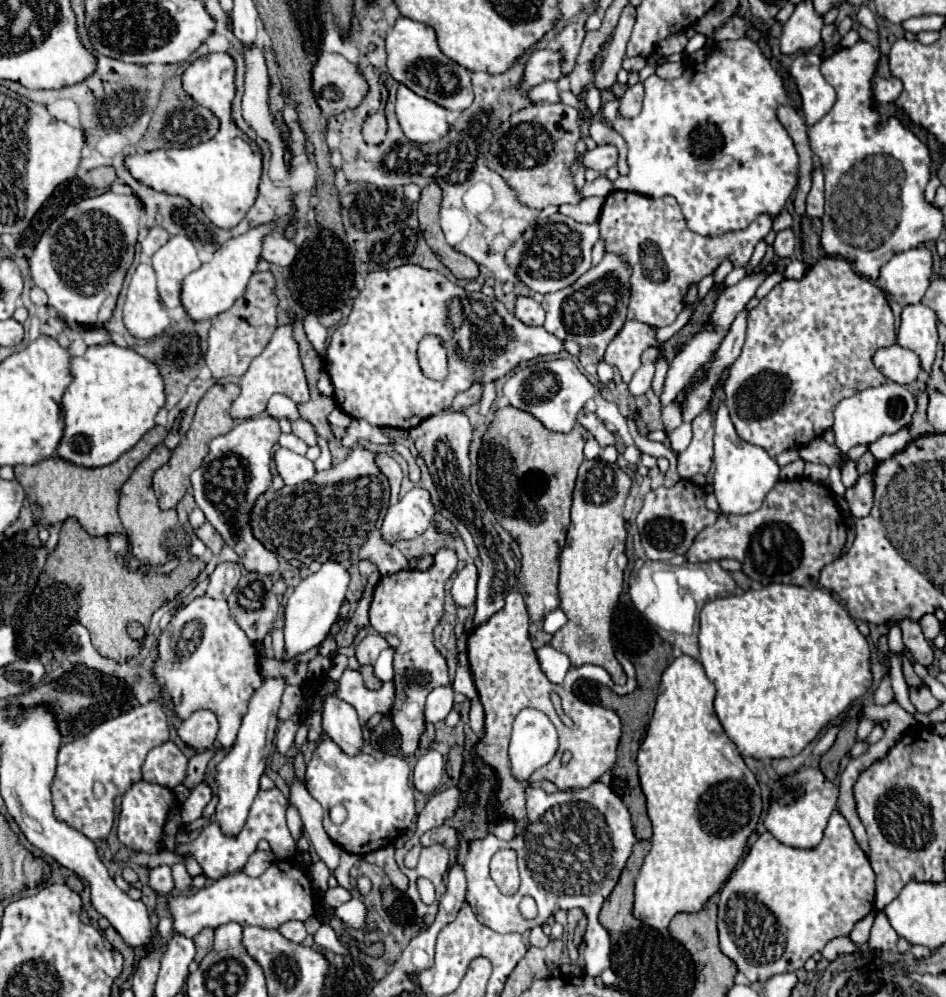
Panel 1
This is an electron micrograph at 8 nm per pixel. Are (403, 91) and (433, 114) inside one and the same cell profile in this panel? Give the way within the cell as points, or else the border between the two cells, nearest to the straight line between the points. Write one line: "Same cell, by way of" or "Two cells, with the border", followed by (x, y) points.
Same cell, by way of (419, 104)

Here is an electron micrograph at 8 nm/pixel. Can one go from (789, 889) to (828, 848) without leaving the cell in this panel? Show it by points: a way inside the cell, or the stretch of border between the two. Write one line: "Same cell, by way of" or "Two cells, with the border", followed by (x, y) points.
Same cell, by way of (813, 887)

